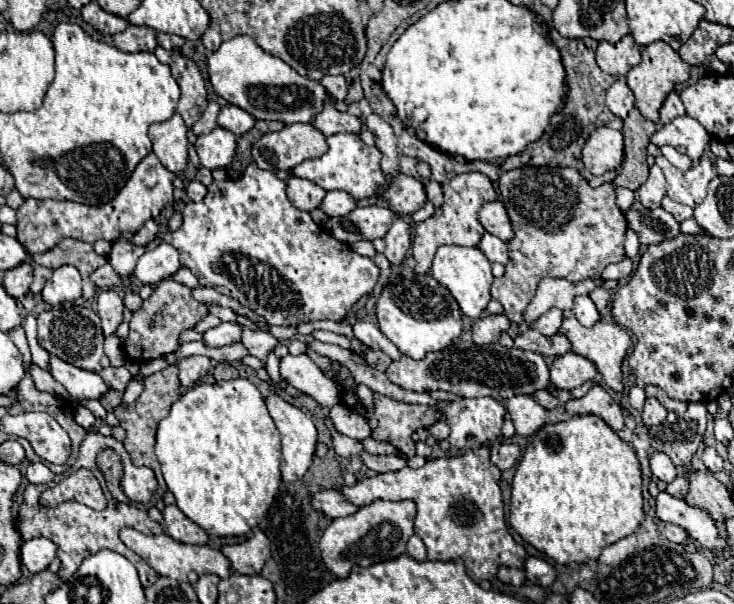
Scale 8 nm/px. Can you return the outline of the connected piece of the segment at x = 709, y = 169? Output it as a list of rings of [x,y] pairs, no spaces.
[[[662,155],[656,157],[656,165],[666,177],[668,197],[688,207],[696,207],[706,197],[708,183],[718,177],[716,165],[708,157],[700,157],[700,161],[694,163],[688,171],[680,171]]]

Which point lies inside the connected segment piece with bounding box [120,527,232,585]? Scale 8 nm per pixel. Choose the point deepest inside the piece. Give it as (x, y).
(169, 558)

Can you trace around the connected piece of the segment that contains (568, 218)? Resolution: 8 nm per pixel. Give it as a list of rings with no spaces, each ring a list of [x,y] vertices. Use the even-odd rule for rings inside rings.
[[[520,167],[506,171],[498,179],[500,201],[504,203],[508,217],[512,221],[514,237],[508,243],[510,261],[506,273],[500,279],[492,281],[492,299],[500,301],[504,315],[516,323],[524,323],[524,311],[536,295],[536,287],[544,277],[566,277],[570,281],[580,281],[586,277],[600,275],[606,265],[618,263],[624,259],[624,239],[626,239],[626,219],[624,213],[616,207],[616,193],[612,183],[592,187],[578,169],[572,167]]]

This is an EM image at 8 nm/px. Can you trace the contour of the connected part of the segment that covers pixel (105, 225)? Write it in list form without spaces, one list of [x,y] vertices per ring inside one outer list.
[[[150,153],[138,163],[132,177],[122,187],[122,191],[114,197],[114,201],[106,205],[90,207],[90,205],[74,203],[74,201],[26,199],[24,205],[16,211],[18,241],[24,245],[28,253],[46,253],[48,249],[52,249],[66,237],[94,243],[98,239],[114,241],[118,239],[118,235],[136,233],[148,219],[155,218],[162,209],[174,205],[172,181],[174,181],[174,173],[164,169],[162,163],[156,159],[156,155]]]

